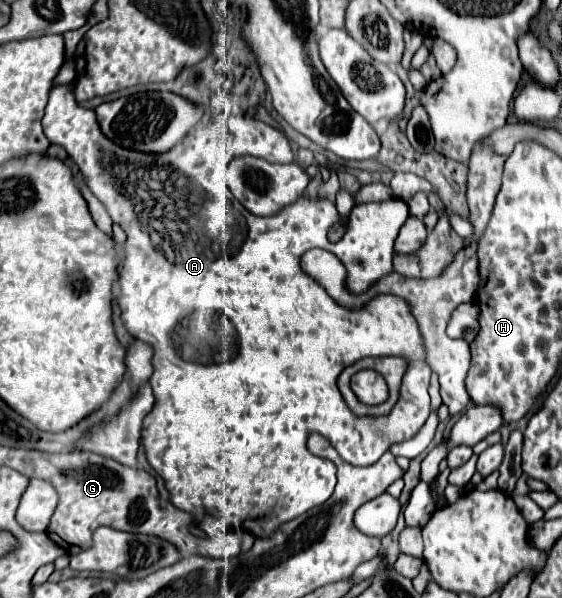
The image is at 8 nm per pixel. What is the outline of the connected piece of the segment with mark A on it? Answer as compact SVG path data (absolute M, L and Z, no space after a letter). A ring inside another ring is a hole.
M57 86L51 90L51 96L49 96L49 104L47 104L47 110L45 110L45 116L43 116L43 130L45 130L45 136L49 138L51 144L61 144L67 154L73 158L73 162L79 166L81 174L85 176L87 180L87 186L93 190L93 194L105 204L107 212L111 214L113 222L117 222L125 232L127 232L127 242L125 242L125 260L123 260L123 270L121 270L121 278L119 278L119 284L121 284L121 296L119 296L119 308L121 308L121 318L123 318L123 324L127 328L127 332L143 342L147 342L149 346L153 346L153 376L149 380L151 388L153 388L153 394L155 394L155 406L151 410L149 416L145 416L143 420L143 430L141 430L141 440L143 440L143 446L145 446L145 452L147 452L147 460L151 462L151 466L163 476L165 480L165 486L167 490L171 492L171 502L189 512L189 514L195 514L195 510L203 510L203 512L210 512L215 518L222 520L233 520L234 526L240 526L245 531L250 532L253 536L269 536L273 534L273 530L283 524L283 522L289 522L297 516L301 516L303 512L311 510L313 506L319 506L319 502L325 502L331 494L333 494L333 488L335 488L336 479L336 466L330 460L323 460L323 458L317 458L315 454L311 454L307 450L307 438L311 434L321 434L323 438L327 438L331 442L331 446L339 452L339 456L343 456L345 462L353 462L355 466L369 466L369 464L375 464L383 452L387 452L387 448L393 444L393 442L403 442L403 440L411 440L413 436L417 436L417 432L423 428L425 420L429 418L429 412L431 412L431 400L429 400L429 378L431 378L431 368L427 364L427 350L425 350L425 342L423 342L423 336L419 332L419 324L415 320L415 316L411 314L411 306L409 302L405 302L405 298L401 296L395 296L395 294L379 294L375 296L371 302L367 302L363 308L345 308L341 304L337 304L329 294L327 290L317 282L313 280L309 274L303 272L301 268L301 256L311 250L311 248L323 248L323 250L329 250L333 252L345 266L347 266L347 278L349 278L349 288L355 290L355 292L361 292L361 290L367 290L377 278L381 278L381 274L387 274L391 270L391 260L393 260L393 242L399 234L399 228L403 226L403 222L409 218L409 208L407 204L401 200L401 198L391 198L391 200L385 200L385 202L365 202L365 204L357 204L353 210L351 210L351 222L347 224L347 234L343 236L341 242L337 244L331 244L327 240L327 230L339 222L339 214L335 210L335 204L327 198L305 198L305 196L299 196L291 206L285 206L279 214L275 216L253 216L249 214L245 208L233 208L233 214L229 216L229 232L207 232L207 216L205 216L205 208L195 208L195 206L203 206L207 202L207 194L205 190L199 186L199 178L205 176L211 166L217 166L217 164L229 164L235 156L239 154L255 154L259 158L263 158L263 146L271 146L271 140L287 140L285 132L279 130L279 128L273 128L269 124L263 124L259 120L253 120L253 118L247 118L243 114L231 114L225 122L209 122L205 120L203 126L187 136L181 144L177 144L173 150L165 152L165 154L137 154L137 152L131 152L131 150L125 150L117 144L113 144L111 140L107 140L99 126L97 126L97 120L95 120L95 112L93 110L87 110L83 106L77 104L75 100L75 94L73 90L67 90L67 86ZM197 310L211 310L211 312L221 312L225 314L233 328L237 330L237 354L233 354L233 358L229 358L229 362L217 362L217 366L197 366L195 362L185 362L179 354L177 354L177 348L173 346L173 340L171 340L171 334L177 326L177 322L181 322L181 318L187 318L189 314L197 312ZM367 356L399 356L399 358L405 358L407 360L407 372L403 376L403 382L401 382L401 392L399 392L399 400L397 404L393 406L393 410L385 416L357 416L349 410L349 406L345 404L343 400L343 394L339 392L339 384L337 384L337 378L339 374L355 364L357 360L361 358L367 358Z

